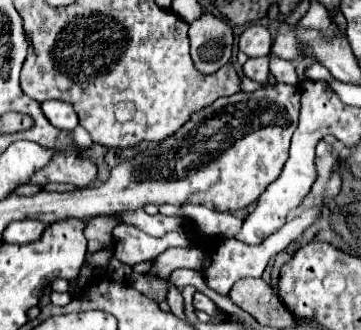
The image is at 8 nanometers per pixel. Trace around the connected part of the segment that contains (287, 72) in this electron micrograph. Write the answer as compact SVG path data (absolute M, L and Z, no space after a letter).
M273 57L279 61L279 69L271 69L273 77L277 81L283 81L283 83L293 83L297 85L297 73L295 73L295 65L291 61L285 61L285 59L279 59L279 57Z

